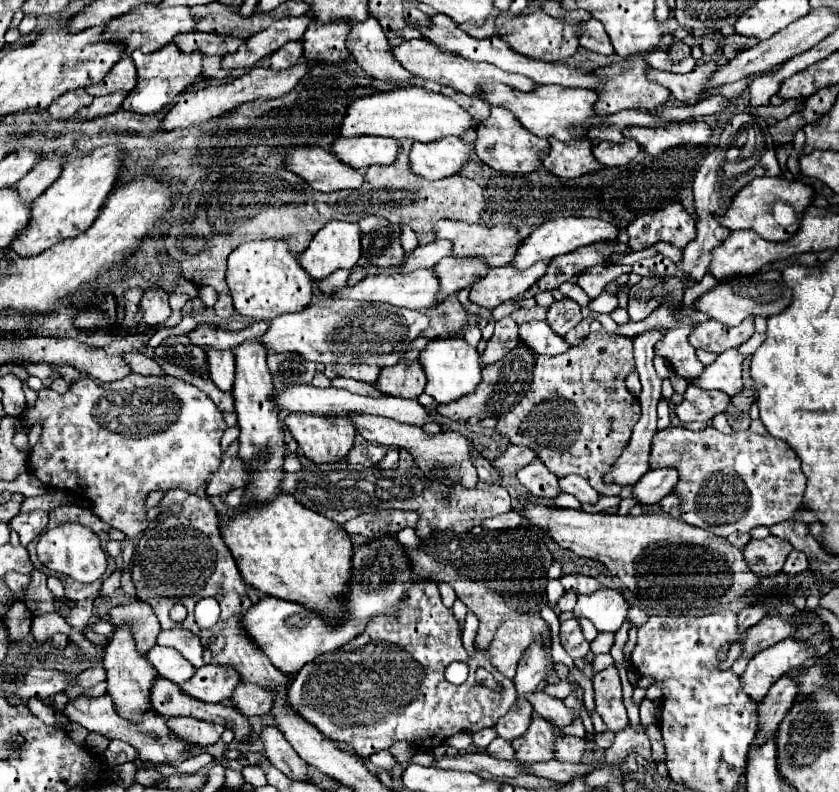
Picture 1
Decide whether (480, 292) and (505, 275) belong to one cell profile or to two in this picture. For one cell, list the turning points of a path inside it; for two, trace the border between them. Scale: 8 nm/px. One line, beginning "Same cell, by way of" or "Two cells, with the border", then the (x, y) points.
Same cell, by way of (491, 283)

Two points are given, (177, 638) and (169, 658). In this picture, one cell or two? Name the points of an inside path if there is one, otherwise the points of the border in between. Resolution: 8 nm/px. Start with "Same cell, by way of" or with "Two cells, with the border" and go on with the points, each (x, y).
Two cells, with the border (157, 643), (175, 648), (197, 669)

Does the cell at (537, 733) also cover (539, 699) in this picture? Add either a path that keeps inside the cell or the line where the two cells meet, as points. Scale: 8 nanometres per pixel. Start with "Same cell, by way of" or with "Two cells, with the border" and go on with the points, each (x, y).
Two cells, with the border (533, 713), (546, 718), (546, 720), (554, 723), (557, 727), (564, 729), (567, 726), (571, 726), (575, 720), (576, 710), (566, 706), (563, 699)

